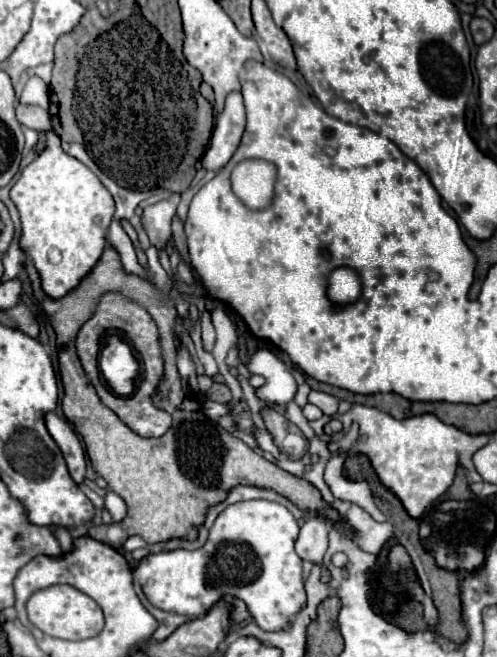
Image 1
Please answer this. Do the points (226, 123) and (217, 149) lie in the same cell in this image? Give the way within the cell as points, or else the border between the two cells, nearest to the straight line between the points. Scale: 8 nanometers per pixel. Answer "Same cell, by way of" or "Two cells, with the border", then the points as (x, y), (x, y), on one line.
Same cell, by way of (219, 136)

